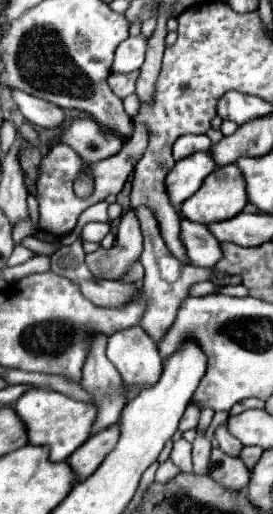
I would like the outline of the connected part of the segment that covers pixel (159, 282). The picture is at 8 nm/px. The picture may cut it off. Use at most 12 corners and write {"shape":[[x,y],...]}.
{"shape":[[136,207],[146,269],[140,325],[154,341],[188,289],[222,277],[174,259],[148,207]]}

